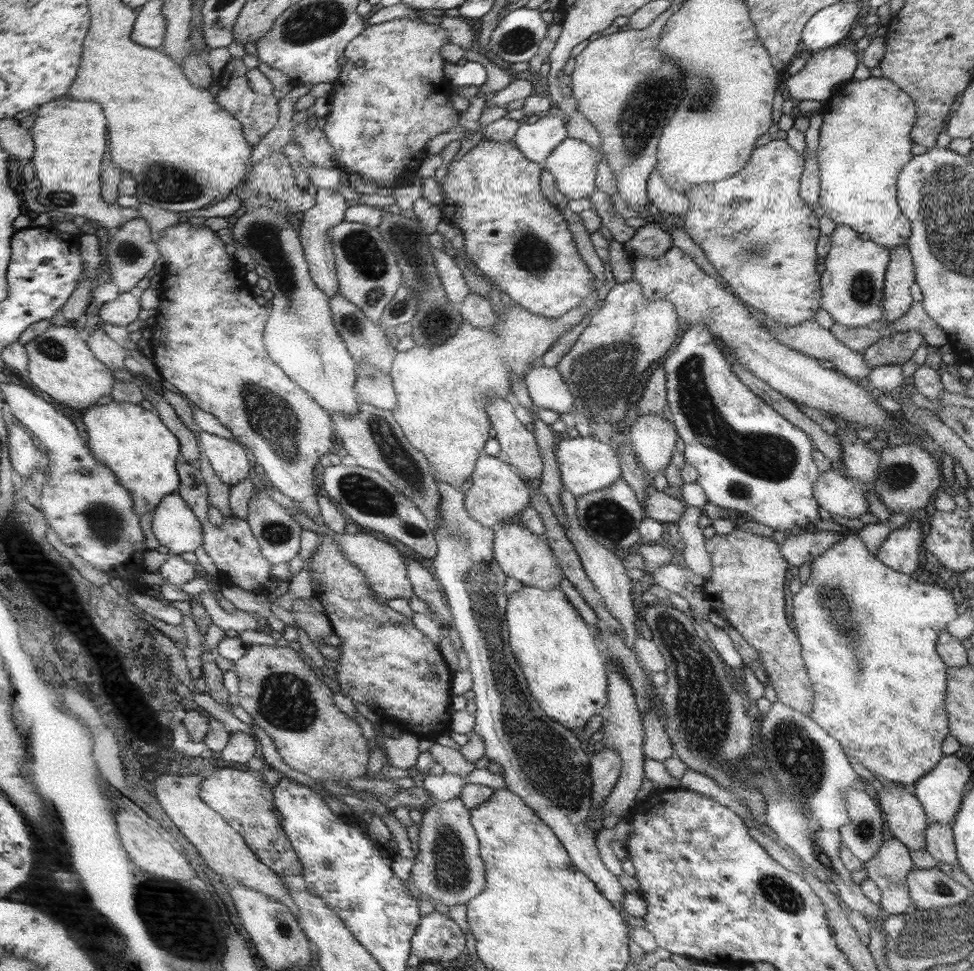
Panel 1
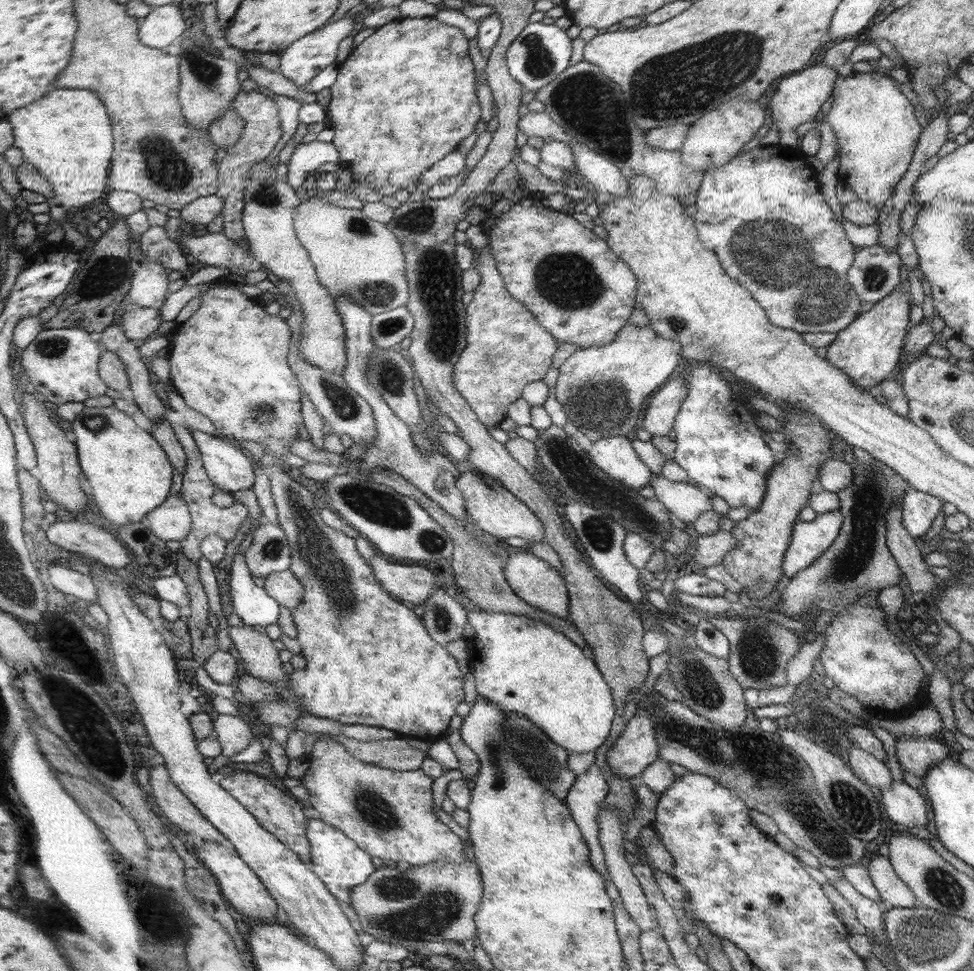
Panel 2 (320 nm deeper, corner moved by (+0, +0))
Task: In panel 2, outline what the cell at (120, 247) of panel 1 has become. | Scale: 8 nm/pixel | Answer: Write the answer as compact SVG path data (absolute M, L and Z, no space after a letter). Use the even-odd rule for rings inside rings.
M145 256L143 264L133 277L133 289L128 295L137 307L148 307L161 310L169 292L169 274L165 266L157 260Z

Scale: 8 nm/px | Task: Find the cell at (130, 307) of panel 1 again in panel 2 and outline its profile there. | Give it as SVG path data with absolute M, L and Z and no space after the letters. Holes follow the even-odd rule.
M136 307L132 311L123 314L120 325L131 341L141 343L149 340L149 338L151 339L151 336L159 330L163 321L161 310Z

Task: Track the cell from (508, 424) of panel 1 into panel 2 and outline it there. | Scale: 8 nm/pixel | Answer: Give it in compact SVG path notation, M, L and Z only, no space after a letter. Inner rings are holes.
M490 244L477 255L476 270L482 280L467 306L468 344L454 366L454 383L479 420L495 428L508 418L511 404L522 398L526 386L547 376L560 343L543 328L531 310L507 290Z

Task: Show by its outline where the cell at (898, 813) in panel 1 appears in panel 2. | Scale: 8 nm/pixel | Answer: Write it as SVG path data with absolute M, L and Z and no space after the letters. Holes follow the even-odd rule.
M853 744L847 748L847 765L859 779L867 782L867 786L871 786L879 793L881 790L887 790L892 782L889 770L881 761L859 750L859 747Z

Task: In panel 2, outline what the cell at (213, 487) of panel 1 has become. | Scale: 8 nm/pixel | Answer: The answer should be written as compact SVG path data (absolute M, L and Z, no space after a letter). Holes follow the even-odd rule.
M175 425L173 428L187 453L187 466L183 476L181 493L184 496L183 500L189 505L190 513L193 517L191 532L185 540L180 541L179 543L181 544L181 549L184 550L184 553L193 562L197 562L197 560L203 558L201 544L203 544L203 541L210 534L217 534L217 536L220 536L225 542L233 545L241 537L239 528L241 528L241 524L245 522L245 519L247 520L249 517L249 510L247 510L247 506L244 506L239 501L234 501L233 504L227 508L220 508L213 503L213 496L215 496L217 488L206 471L202 459L202 451L199 450L194 435L191 434L191 431L187 426L185 428L185 426Z

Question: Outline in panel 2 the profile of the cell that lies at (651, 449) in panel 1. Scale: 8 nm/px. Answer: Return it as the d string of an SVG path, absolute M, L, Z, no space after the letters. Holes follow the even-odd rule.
M676 376L667 383L667 386L659 387L647 404L642 428L647 429L651 436L666 435L672 428L675 416L680 410L681 401L687 397L688 386L681 376Z

